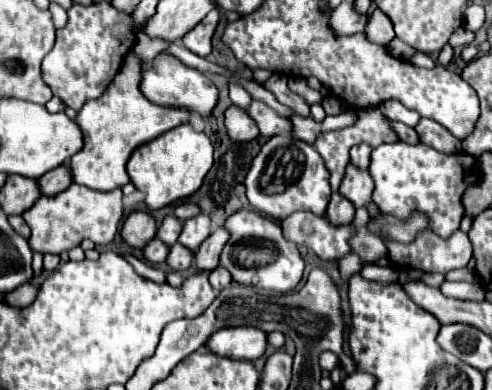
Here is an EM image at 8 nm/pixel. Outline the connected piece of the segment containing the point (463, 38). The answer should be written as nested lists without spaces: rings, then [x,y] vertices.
[[[459,28],[459,30],[451,36],[449,44],[451,44],[453,48],[459,48],[459,46],[467,46],[467,44],[471,44],[473,38],[475,38],[473,32],[469,32],[469,30],[465,30],[465,28]]]

